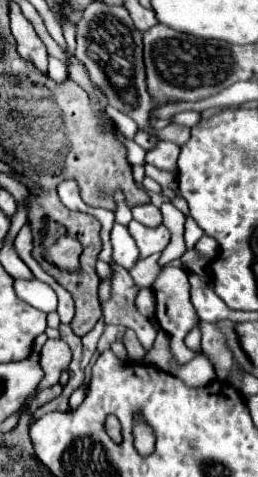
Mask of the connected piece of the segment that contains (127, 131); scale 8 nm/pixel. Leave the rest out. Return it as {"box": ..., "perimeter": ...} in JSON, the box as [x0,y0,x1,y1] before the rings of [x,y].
{"box":[106,105,138,139],"perimeter":[[[110,105],[106,107],[106,113],[110,115],[110,119],[116,123],[116,127],[120,129],[120,133],[126,137],[126,139],[134,139],[134,135],[138,133],[138,127],[134,125],[134,121],[130,119],[130,117],[126,117],[124,113],[120,113],[120,111],[116,111],[116,109],[112,109]]]}

